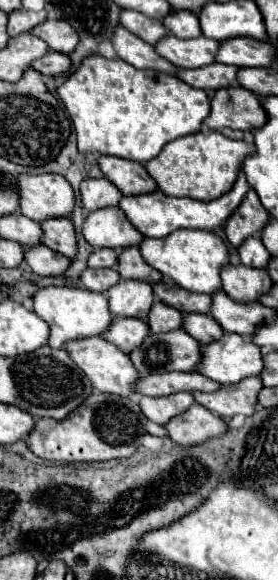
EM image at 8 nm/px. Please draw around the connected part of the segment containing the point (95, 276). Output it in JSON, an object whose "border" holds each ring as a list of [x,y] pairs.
{"border":[[[85,269],[81,273],[81,285],[89,291],[97,291],[97,293],[105,293],[109,287],[113,287],[113,283],[121,281],[121,277],[117,275],[115,269]]]}

